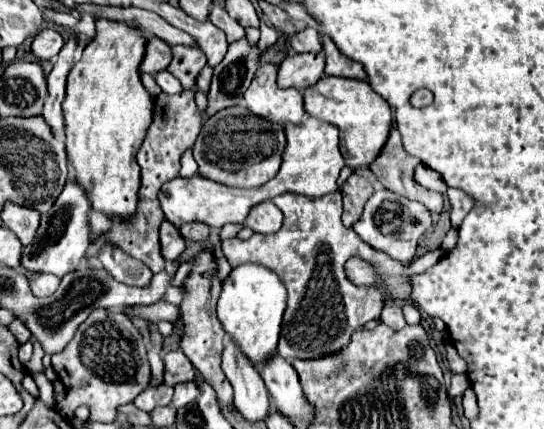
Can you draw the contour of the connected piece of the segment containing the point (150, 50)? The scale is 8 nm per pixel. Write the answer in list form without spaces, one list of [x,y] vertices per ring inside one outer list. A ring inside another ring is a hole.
[[[150,35],[148,45],[146,45],[146,53],[144,53],[144,59],[142,59],[142,65],[140,65],[140,71],[156,75],[158,71],[164,71],[170,65],[170,61],[172,61],[170,45],[164,45],[164,41]]]

